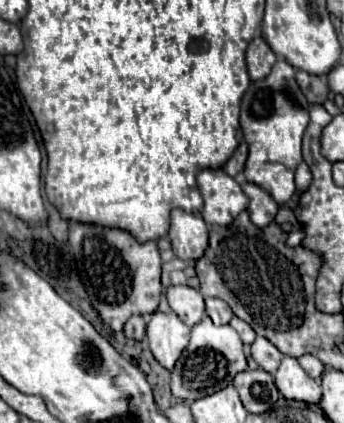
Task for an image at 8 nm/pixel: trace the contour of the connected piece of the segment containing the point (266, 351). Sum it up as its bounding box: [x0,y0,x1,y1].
[252,337,282,375]

